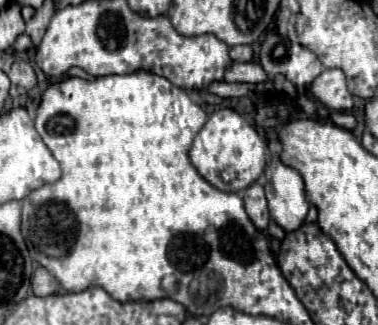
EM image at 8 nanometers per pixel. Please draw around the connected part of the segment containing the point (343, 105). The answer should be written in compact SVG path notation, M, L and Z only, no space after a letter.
M323 70L323 74L311 84L311 94L329 110L345 112L353 108L353 96L347 90L343 70Z

